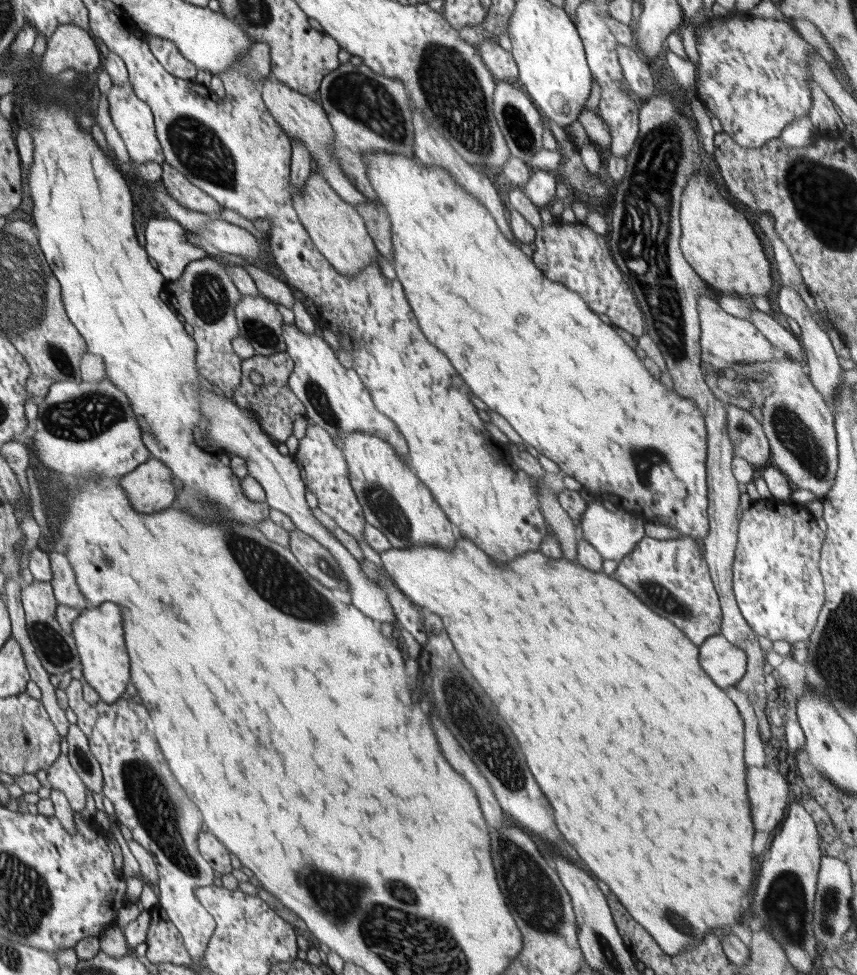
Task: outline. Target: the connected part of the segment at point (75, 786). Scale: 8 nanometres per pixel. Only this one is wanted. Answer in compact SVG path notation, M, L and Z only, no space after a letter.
M68 755L60 756L55 763L46 769L48 773L47 782L52 785L52 790L61 790L71 804L74 812L80 813L86 806L87 785L83 779L72 768Z

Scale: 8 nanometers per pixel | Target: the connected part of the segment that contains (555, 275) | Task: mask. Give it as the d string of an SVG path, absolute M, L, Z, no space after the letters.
M555 220L552 224L543 223L542 228L536 230L534 244L533 263L550 280L576 292L597 315L606 314L615 326L634 337L646 334L643 312L605 237L592 231L585 223Z

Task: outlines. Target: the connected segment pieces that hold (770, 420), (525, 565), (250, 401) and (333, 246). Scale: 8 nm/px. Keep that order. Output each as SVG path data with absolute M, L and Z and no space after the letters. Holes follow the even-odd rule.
M775 357L773 360L758 363L762 363L764 368L768 368L764 382L770 382L768 388L772 392L770 396L766 396L762 409L762 426L769 440L772 464L787 476L789 483L794 488L810 490L819 498L817 500L822 500L832 489L839 467L837 432L832 407L812 384L806 366L797 360Z
M458 535L456 547L452 551L432 545L414 545L412 549L392 547L380 553L380 558L390 580L420 610L425 614L432 612L442 618L462 662L492 698L498 714L504 718L504 722L508 722L514 736L518 738L538 786L554 808L556 824L566 842L580 854L592 874L618 896L622 906L650 933L660 948L670 956L675 956L689 946L696 946L710 930L738 924L740 916L744 914L742 900L746 896L746 890L748 895L752 895L758 867L756 854L752 850L754 827L751 804L746 792L745 722L726 691L714 684L700 666L699 647L673 623L648 608L647 604L612 575L588 570L576 561L542 556L540 550L528 552L524 556L518 556L514 562L500 566L490 560L471 540Z
M276 352L270 356L255 354L252 358L242 358L241 383L235 392L231 394L236 404L241 406L241 408L251 410L253 414L257 415L263 431L277 444L285 443L292 436L294 420L298 420L298 418L308 419L306 407L292 392L288 384L290 373L293 371L293 365L294 362L287 352ZM252 370L262 375L264 380L262 385L254 385L250 381L249 374Z
M318 171L311 172L305 188L291 186L291 197L293 207L316 248L336 272L354 276L365 266L377 263L376 256L379 250L374 239L369 235L363 218L357 213L356 208L338 196Z

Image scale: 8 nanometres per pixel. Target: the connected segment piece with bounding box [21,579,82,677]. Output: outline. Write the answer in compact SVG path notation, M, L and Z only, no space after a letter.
M34 579L31 584L26 583L21 590L21 601L25 610L26 632L29 634L31 643L35 646L35 653L44 670L61 677L64 672L70 672L70 670L82 666L75 636L64 632L56 620L58 601L50 582Z

